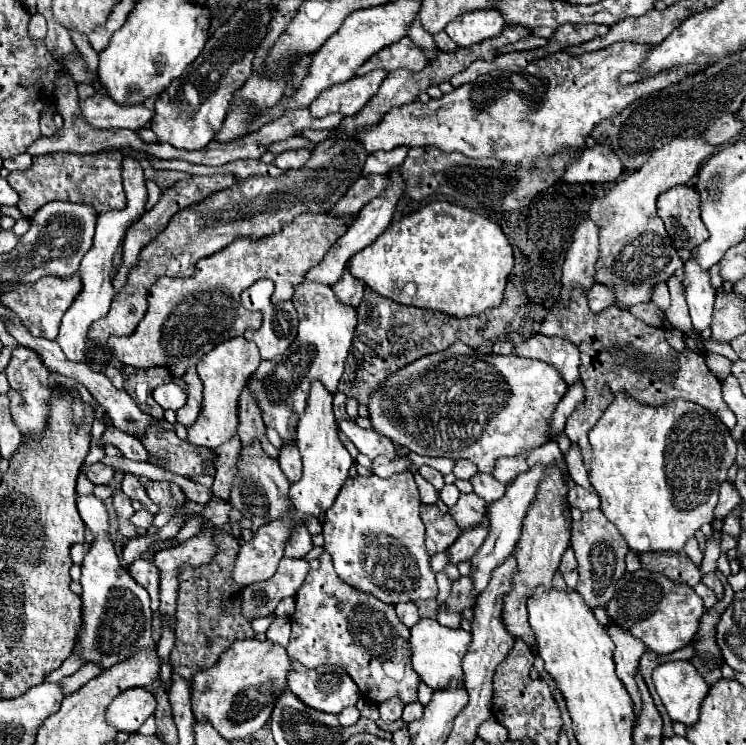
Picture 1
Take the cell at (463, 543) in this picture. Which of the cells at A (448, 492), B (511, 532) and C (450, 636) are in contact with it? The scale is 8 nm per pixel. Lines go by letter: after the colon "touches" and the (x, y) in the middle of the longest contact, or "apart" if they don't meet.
A: apart
B: touches (484, 540)
C: apart

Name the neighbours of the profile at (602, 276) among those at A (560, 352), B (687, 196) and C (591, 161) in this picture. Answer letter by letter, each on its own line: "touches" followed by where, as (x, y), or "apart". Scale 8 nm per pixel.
A: apart
B: touches (659, 215)
C: touches (618, 178)

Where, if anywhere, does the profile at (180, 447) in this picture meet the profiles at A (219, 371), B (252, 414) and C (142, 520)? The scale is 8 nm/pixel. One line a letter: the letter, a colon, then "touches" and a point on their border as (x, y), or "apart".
A: touches (199, 445)
B: apart
C: apart

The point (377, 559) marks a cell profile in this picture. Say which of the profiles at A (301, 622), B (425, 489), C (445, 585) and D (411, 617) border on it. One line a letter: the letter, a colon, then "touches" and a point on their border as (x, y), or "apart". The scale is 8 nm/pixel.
A: touches (353, 586)
B: touches (416, 488)
C: touches (436, 585)
D: touches (404, 601)

